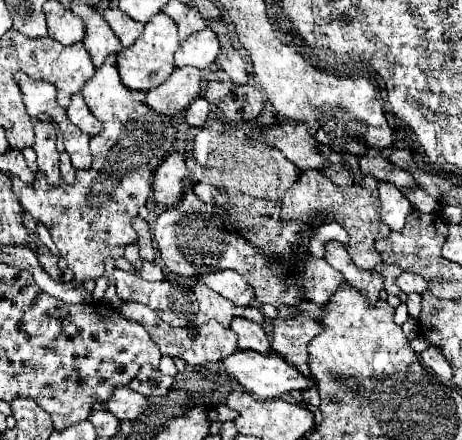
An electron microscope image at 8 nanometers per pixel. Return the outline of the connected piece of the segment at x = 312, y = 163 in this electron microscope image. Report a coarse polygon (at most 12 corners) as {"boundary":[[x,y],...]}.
{"boundary":[[272,125],[264,131],[302,171],[322,171],[328,159],[306,125]]}

